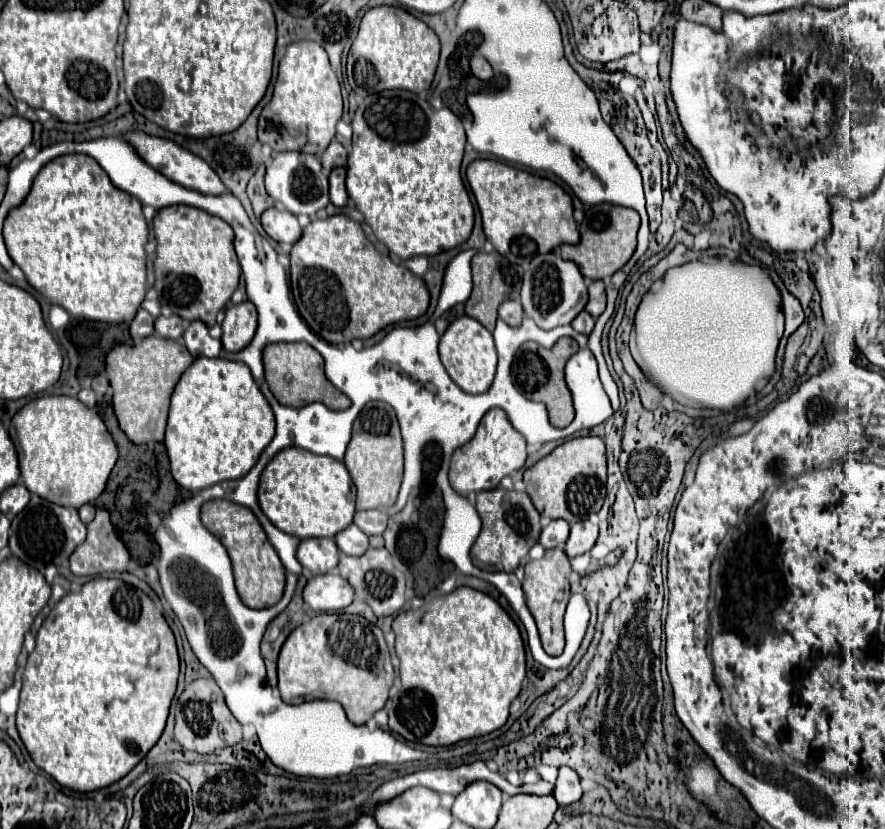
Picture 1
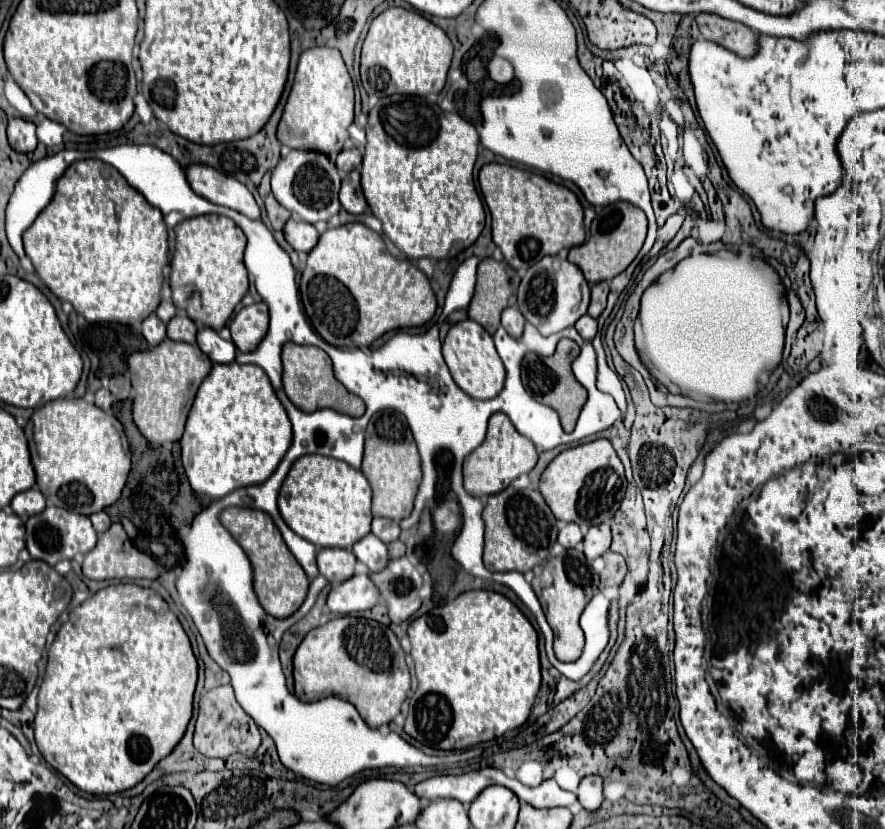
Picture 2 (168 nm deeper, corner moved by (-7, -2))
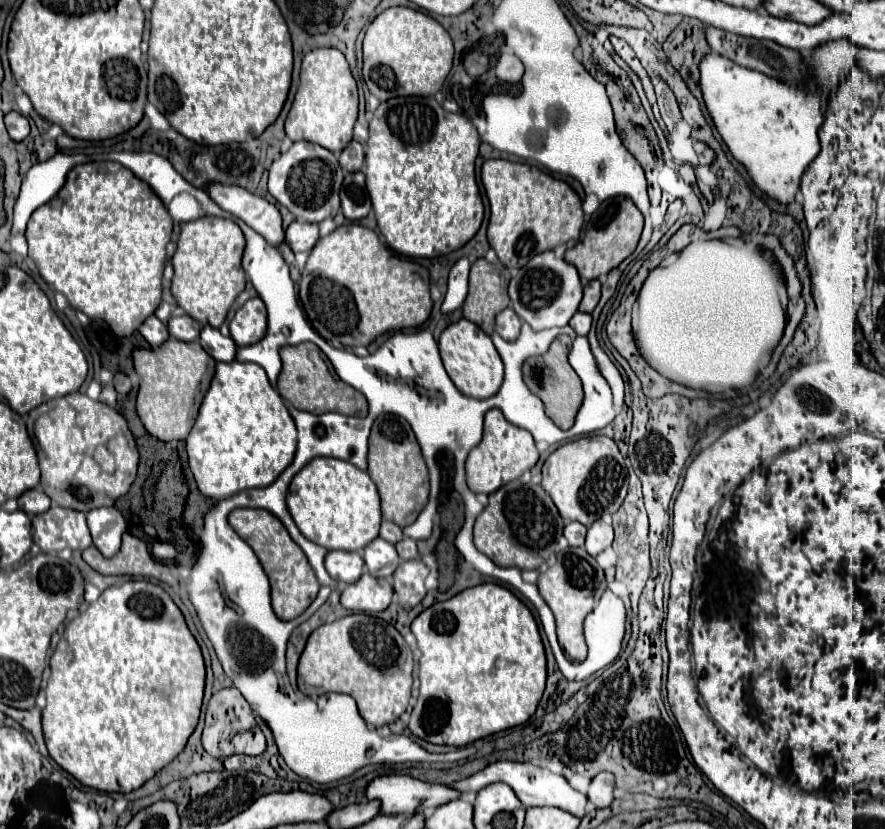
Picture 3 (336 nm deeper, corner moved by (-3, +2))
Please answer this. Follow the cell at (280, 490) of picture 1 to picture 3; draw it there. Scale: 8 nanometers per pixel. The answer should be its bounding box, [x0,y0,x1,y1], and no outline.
[287,456,379,550]

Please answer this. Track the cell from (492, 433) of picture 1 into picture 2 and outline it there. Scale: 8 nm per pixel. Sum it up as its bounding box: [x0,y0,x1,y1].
[463,414,537,498]

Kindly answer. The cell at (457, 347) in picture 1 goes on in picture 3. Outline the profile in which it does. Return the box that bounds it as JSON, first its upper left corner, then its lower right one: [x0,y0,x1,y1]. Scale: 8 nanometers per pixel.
[439,318,503,398]

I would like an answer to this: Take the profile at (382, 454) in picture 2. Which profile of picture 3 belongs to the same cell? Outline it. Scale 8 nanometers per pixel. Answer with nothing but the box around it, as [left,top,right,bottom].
[367,414,429,526]

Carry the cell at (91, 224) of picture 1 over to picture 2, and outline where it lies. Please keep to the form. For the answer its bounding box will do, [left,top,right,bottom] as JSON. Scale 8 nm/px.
[23,160,169,326]

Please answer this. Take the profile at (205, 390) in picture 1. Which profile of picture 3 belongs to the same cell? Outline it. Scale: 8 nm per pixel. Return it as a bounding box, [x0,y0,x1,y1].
[187,362,297,500]

